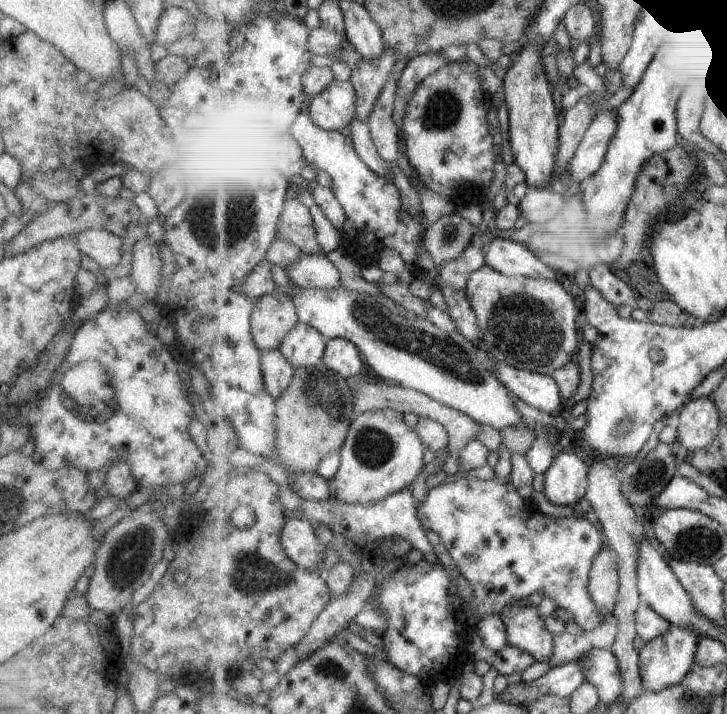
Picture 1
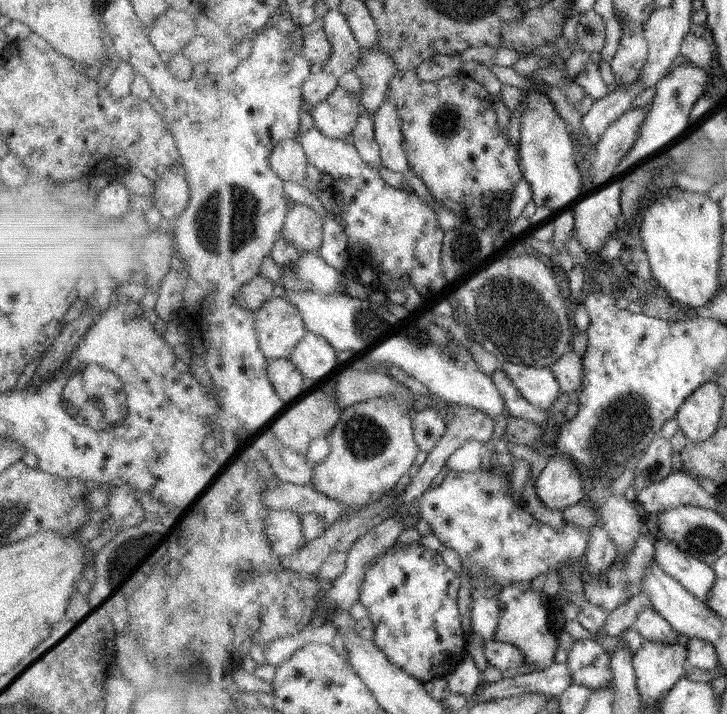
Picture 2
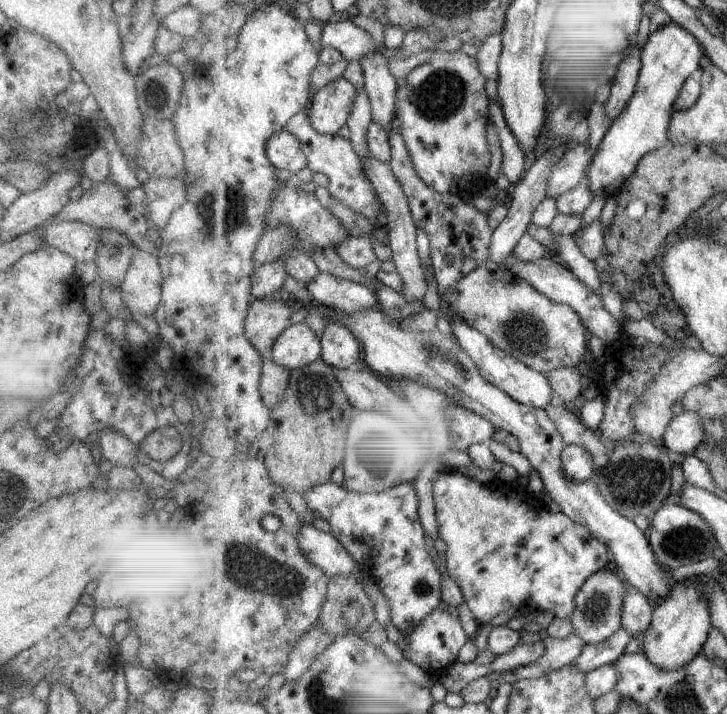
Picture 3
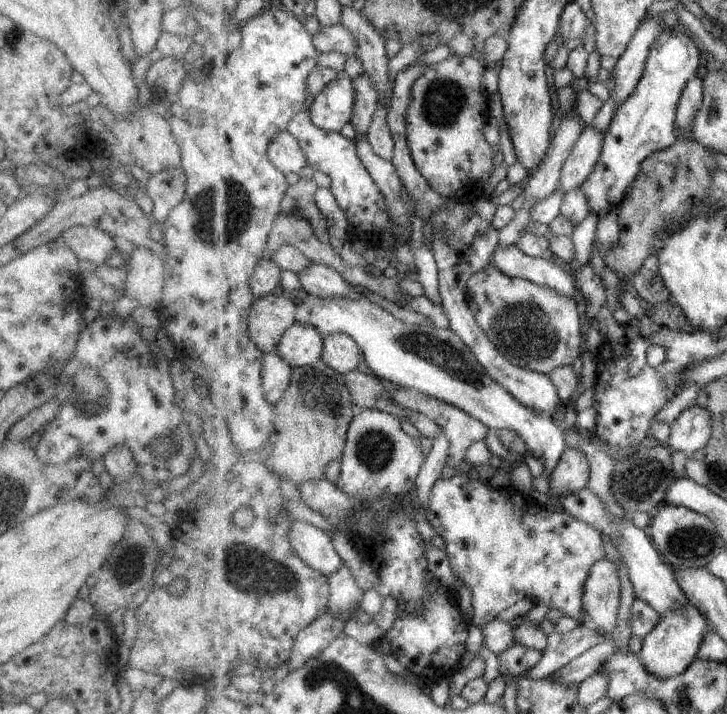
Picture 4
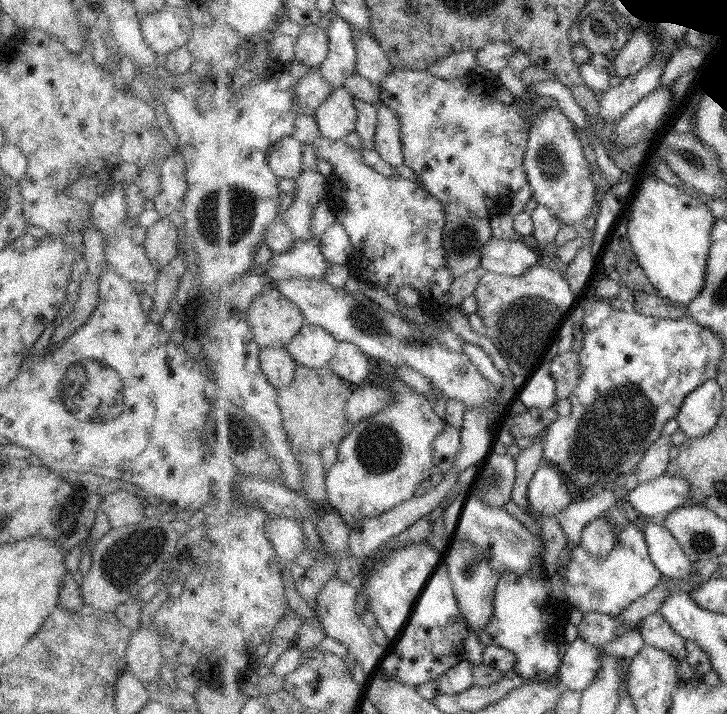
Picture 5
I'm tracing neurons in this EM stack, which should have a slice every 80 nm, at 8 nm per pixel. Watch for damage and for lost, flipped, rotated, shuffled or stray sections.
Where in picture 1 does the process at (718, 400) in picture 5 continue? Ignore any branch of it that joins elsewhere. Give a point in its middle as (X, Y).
(699, 421)

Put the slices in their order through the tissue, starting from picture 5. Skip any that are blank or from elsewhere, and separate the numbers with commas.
5, 2, 1, 4, 3

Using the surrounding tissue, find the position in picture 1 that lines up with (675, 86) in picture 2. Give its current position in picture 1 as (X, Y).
(664, 73)

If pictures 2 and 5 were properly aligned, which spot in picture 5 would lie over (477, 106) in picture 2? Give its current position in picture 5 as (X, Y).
(481, 105)

